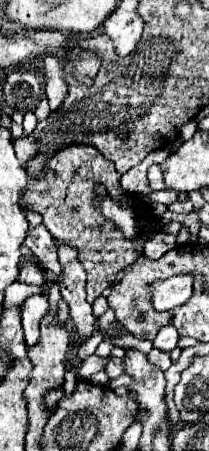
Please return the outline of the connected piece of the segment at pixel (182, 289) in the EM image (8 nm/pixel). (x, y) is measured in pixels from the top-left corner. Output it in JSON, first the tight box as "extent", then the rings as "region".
{"extent":[149,274,193,311],"region":[[[189,274],[183,275],[183,277],[159,279],[149,285],[149,291],[151,291],[151,305],[157,311],[167,311],[167,309],[179,307],[191,299],[193,279]]]}

